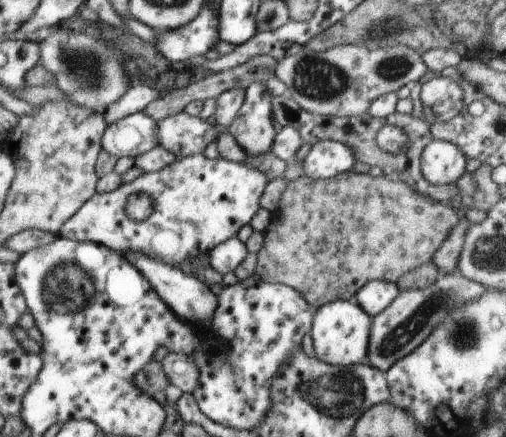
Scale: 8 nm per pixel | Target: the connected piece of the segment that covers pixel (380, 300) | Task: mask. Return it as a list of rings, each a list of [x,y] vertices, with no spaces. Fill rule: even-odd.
[[[375,279],[359,289],[353,300],[374,318],[396,299],[399,292],[396,283]]]

